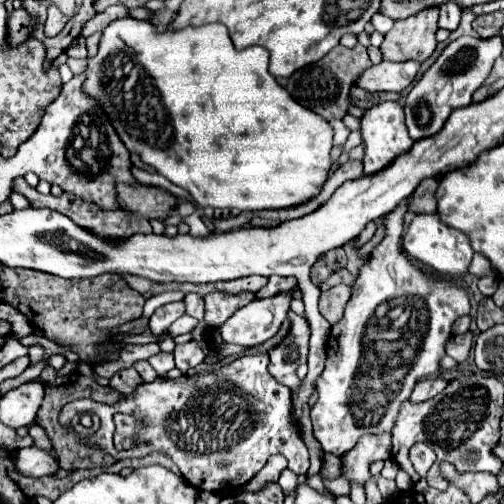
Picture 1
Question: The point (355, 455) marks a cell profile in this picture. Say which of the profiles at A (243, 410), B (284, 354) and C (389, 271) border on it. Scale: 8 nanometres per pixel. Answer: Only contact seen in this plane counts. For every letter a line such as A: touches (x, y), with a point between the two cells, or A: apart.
A: apart
B: apart
C: touches (362, 437)

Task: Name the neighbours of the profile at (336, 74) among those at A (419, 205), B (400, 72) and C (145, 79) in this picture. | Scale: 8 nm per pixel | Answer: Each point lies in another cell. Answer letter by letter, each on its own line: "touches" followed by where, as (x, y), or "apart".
A: apart
B: touches (361, 72)
C: touches (303, 105)

